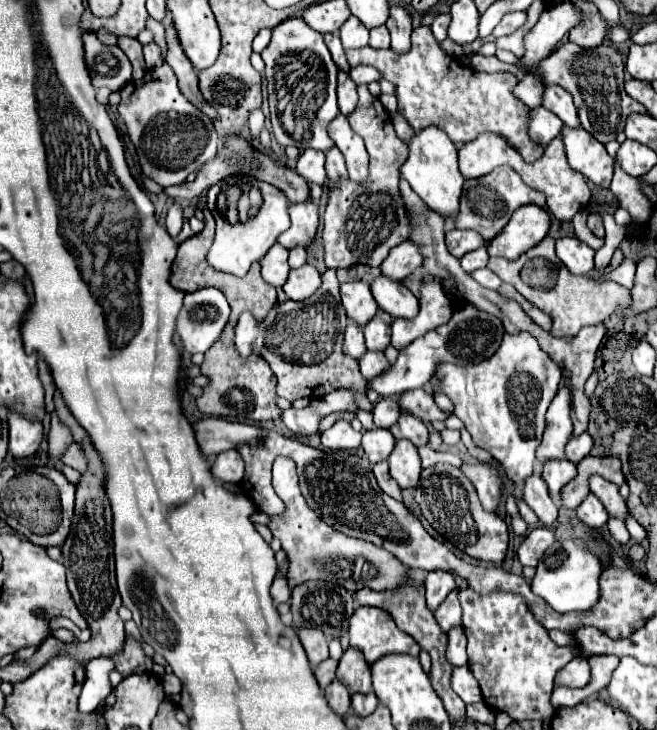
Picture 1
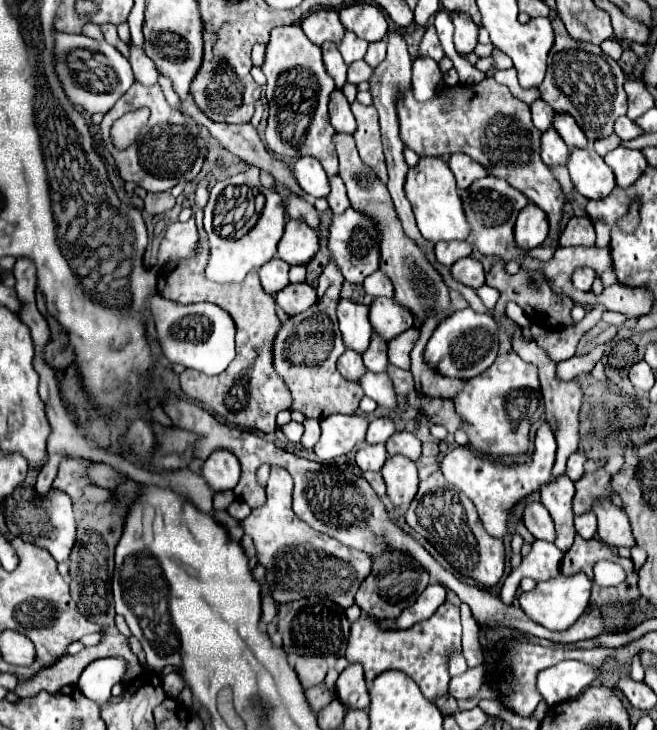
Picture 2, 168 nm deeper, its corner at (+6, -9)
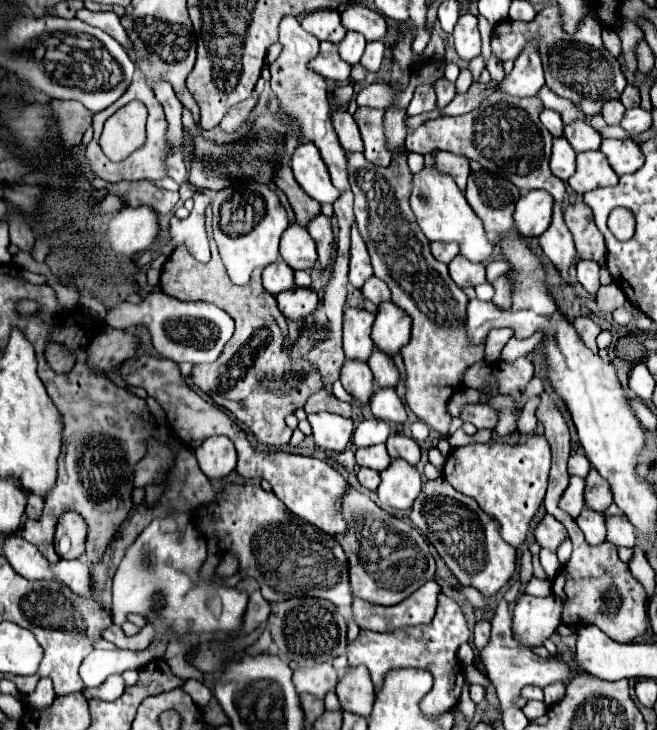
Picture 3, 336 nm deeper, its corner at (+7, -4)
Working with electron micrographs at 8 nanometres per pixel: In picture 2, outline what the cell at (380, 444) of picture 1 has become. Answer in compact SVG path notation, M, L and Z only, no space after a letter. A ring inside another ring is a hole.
M368 444L356 452L356 464L362 472L366 472L366 470L378 472L384 466L386 458L388 458L388 452L386 452L384 444L374 444L374 446Z

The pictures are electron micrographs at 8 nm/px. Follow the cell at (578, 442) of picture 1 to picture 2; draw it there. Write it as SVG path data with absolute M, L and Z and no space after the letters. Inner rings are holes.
M574 452L570 458L568 458L568 466L566 466L566 476L570 476L574 482L584 474L584 462L586 462L586 456L582 452Z

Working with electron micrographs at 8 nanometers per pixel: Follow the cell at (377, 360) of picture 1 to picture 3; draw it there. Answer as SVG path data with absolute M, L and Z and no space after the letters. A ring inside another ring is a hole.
M375 385L369 407L371 407L373 415L379 417L379 419L385 419L385 421L391 421L391 423L405 423L407 421L405 407L403 407L403 403L397 397L393 387Z

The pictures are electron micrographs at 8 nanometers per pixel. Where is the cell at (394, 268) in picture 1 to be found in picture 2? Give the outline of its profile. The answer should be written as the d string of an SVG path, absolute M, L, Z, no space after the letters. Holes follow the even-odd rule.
M376 270L374 274L370 274L364 280L364 290L372 298L392 298L394 296L394 288L392 288L390 278L384 272L380 272L380 270Z

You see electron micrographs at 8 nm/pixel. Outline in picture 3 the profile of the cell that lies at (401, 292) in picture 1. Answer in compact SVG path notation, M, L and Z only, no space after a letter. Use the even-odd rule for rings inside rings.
M383 301L377 307L371 339L377 349L383 349L387 355L397 353L407 345L411 333L411 317L393 305L393 301Z

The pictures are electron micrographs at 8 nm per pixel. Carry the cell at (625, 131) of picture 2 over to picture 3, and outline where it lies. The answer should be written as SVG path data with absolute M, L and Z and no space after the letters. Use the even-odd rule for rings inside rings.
M607 101L607 105L603 105L603 119L607 121L607 125L619 125L623 115L625 107L619 101Z

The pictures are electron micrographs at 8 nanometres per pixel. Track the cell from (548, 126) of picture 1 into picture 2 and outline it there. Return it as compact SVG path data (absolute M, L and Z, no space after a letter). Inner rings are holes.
M548 130L542 134L542 160L546 166L566 166L568 164L568 146L556 134L556 130Z

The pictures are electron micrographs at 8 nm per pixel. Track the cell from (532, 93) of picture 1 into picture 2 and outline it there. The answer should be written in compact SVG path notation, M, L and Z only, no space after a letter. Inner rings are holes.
M536 100L530 106L530 110L532 110L532 120L534 120L534 124L536 124L538 130L544 132L544 130L552 128L552 118L556 116L556 112L544 100Z

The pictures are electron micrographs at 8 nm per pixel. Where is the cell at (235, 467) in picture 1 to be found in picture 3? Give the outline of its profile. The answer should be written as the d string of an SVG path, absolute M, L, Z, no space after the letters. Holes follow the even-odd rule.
M209 437L195 449L201 471L209 479L227 477L237 465L237 451L227 437Z

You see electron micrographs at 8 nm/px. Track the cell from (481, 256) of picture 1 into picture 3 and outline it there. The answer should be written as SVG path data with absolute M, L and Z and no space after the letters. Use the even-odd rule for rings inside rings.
M457 255L451 263L449 263L449 273L451 279L459 285L459 287L475 287L479 283L485 283L485 265L481 263L473 263L463 255Z

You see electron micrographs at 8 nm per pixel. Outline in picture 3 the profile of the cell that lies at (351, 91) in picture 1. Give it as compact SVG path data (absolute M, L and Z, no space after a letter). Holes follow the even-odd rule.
M337 107L333 111L333 127L339 135L339 143L341 147L347 151L347 153L353 153L353 151L363 151L363 141L361 141L361 135L359 135L359 127L353 119L353 115L343 109L343 107Z

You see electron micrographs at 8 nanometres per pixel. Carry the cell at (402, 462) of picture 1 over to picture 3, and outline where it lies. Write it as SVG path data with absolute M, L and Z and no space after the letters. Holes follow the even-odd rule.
M393 459L391 465L381 471L381 479L377 489L379 501L393 509L411 509L421 489L421 473L417 467L403 459Z

